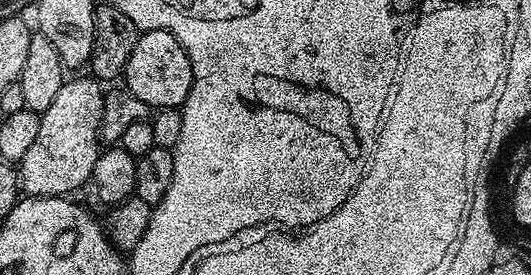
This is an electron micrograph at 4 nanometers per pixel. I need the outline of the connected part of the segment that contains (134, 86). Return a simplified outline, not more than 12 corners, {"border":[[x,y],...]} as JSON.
{"border":[[143,30],[124,86],[151,108],[181,108],[192,64],[176,36]]}

